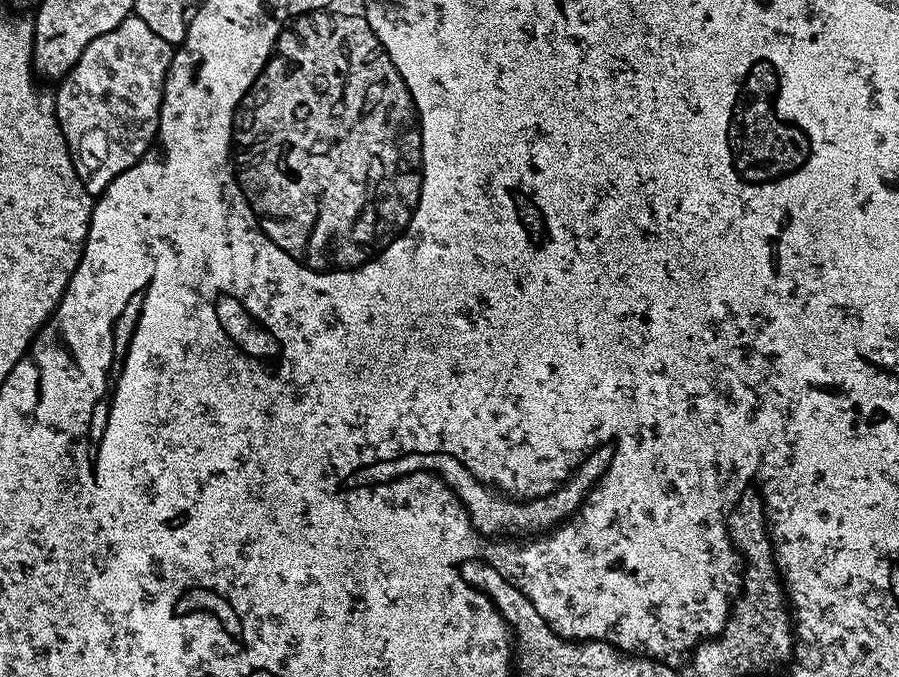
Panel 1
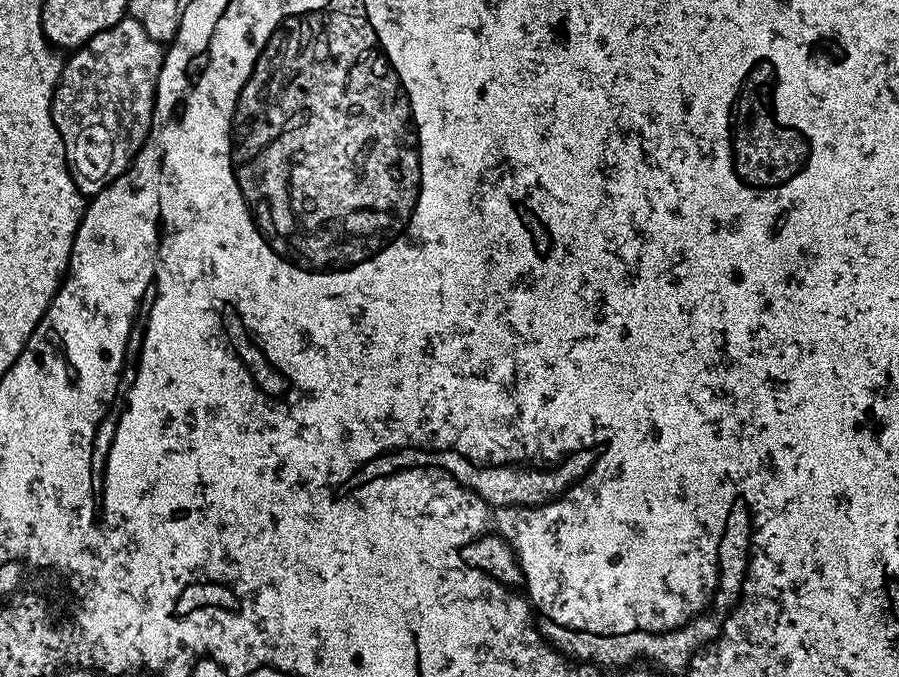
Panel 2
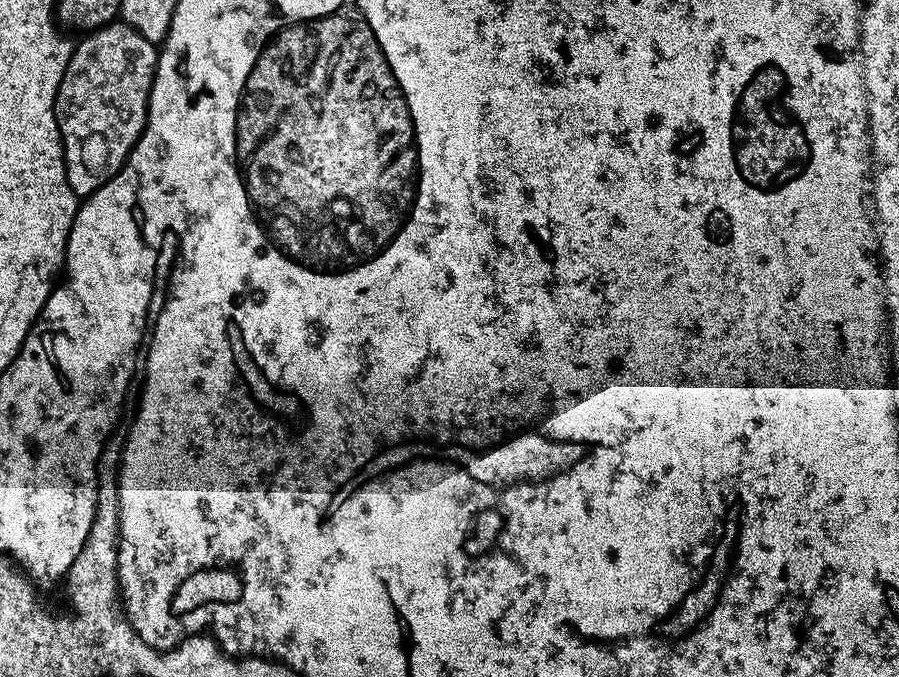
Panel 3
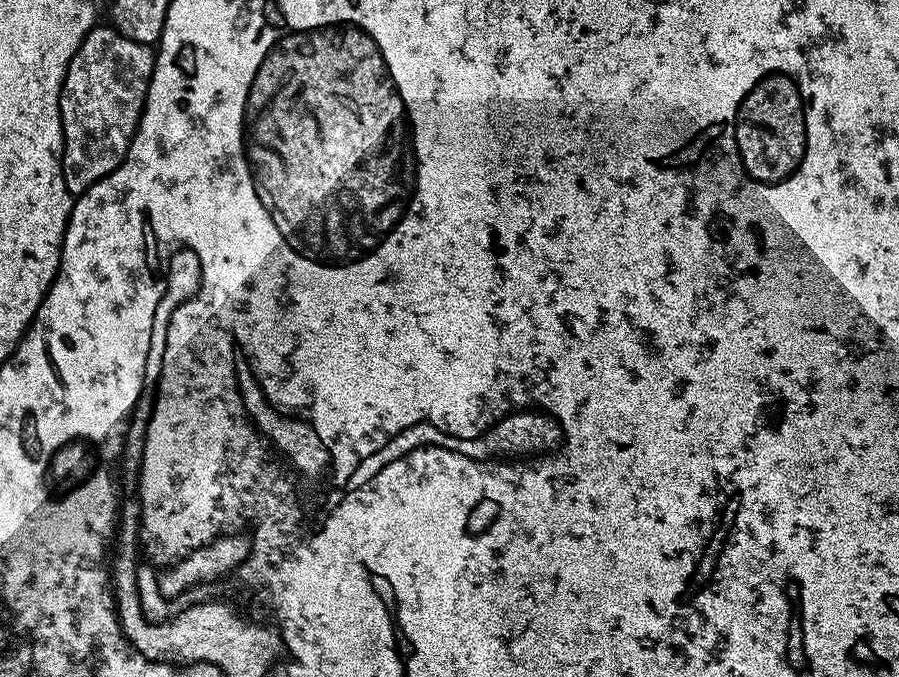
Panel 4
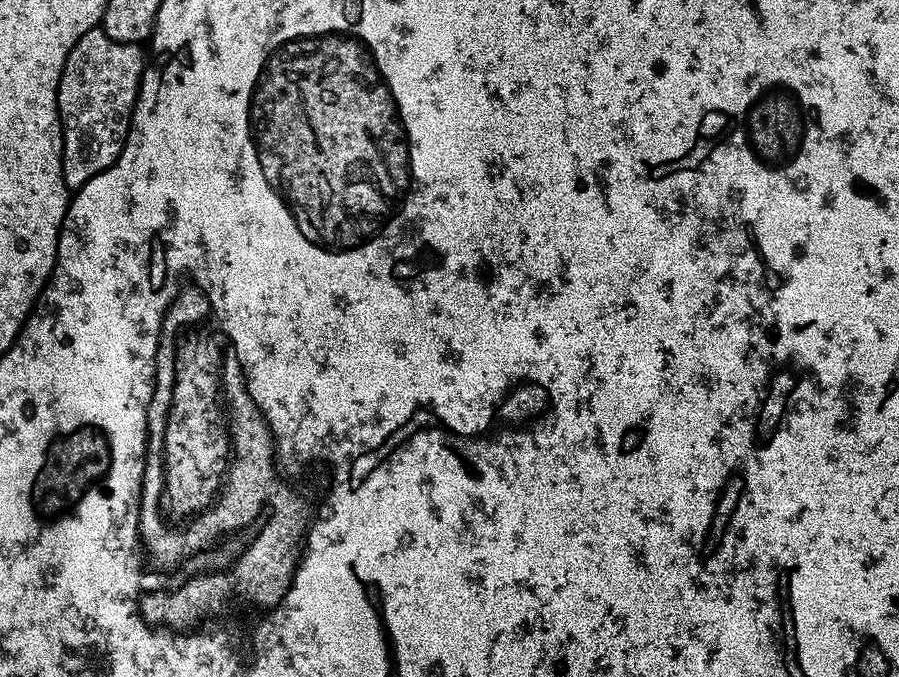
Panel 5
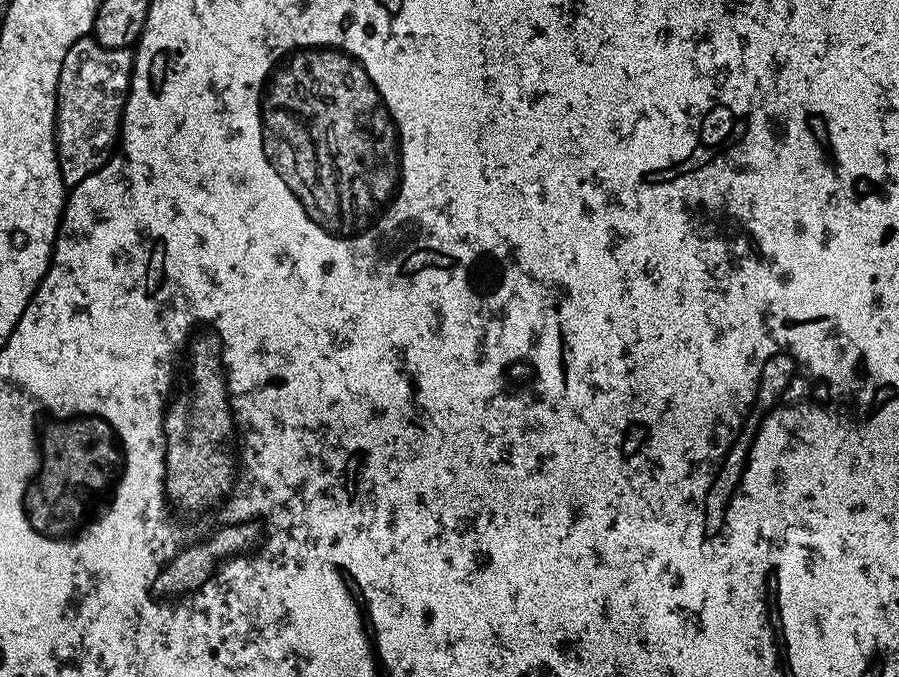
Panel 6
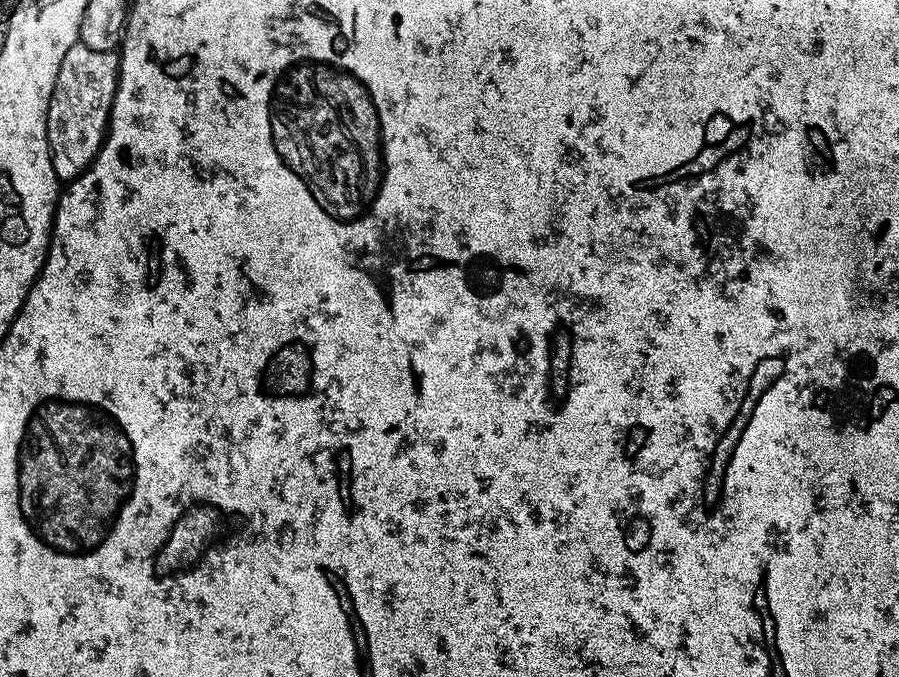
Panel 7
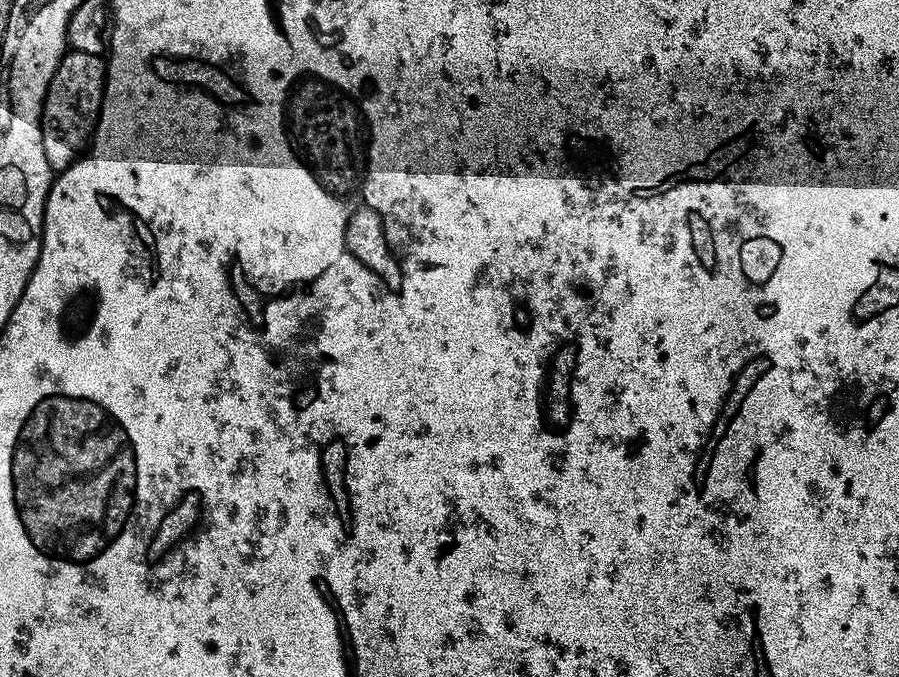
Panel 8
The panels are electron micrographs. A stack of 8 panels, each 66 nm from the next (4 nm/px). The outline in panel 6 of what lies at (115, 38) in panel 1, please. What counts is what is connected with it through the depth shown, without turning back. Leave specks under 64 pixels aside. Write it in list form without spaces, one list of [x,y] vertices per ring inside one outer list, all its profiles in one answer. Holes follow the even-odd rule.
[[[91,35],[66,50],[56,87],[56,160],[65,185],[81,184],[111,158],[117,147],[133,59],[129,49],[107,48]]]

